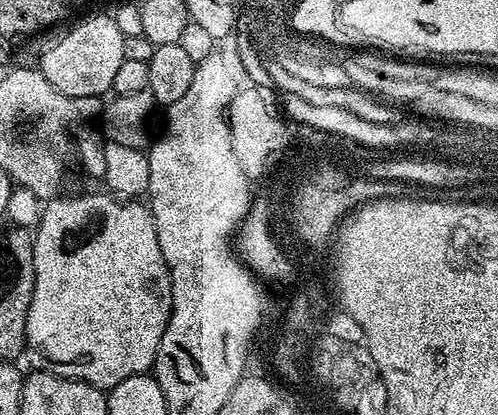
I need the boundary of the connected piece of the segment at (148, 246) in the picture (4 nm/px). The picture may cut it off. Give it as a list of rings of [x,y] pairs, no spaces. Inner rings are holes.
[[[104,191],[102,193],[80,193],[77,197],[64,196],[57,195],[51,198],[41,208],[40,221],[34,229],[32,238],[34,287],[29,313],[26,315],[23,356],[28,357],[33,370],[53,373],[59,377],[69,377],[75,381],[84,381],[88,385],[94,386],[95,389],[107,391],[113,389],[118,383],[122,383],[122,379],[130,379],[139,373],[148,373],[155,366],[158,343],[162,343],[162,335],[166,331],[172,314],[172,271],[166,267],[166,263],[162,259],[162,251],[158,247],[158,235],[152,222],[152,210],[148,208],[147,204],[136,199],[117,199]]]

